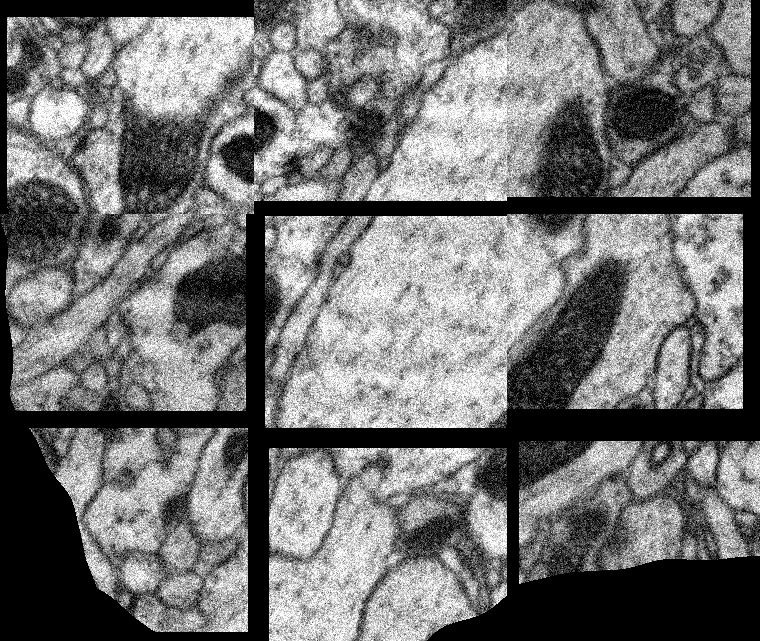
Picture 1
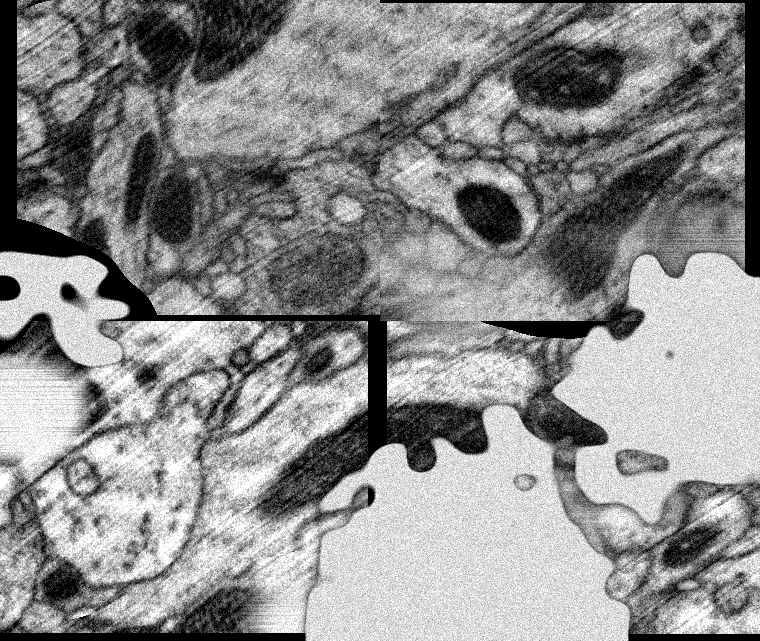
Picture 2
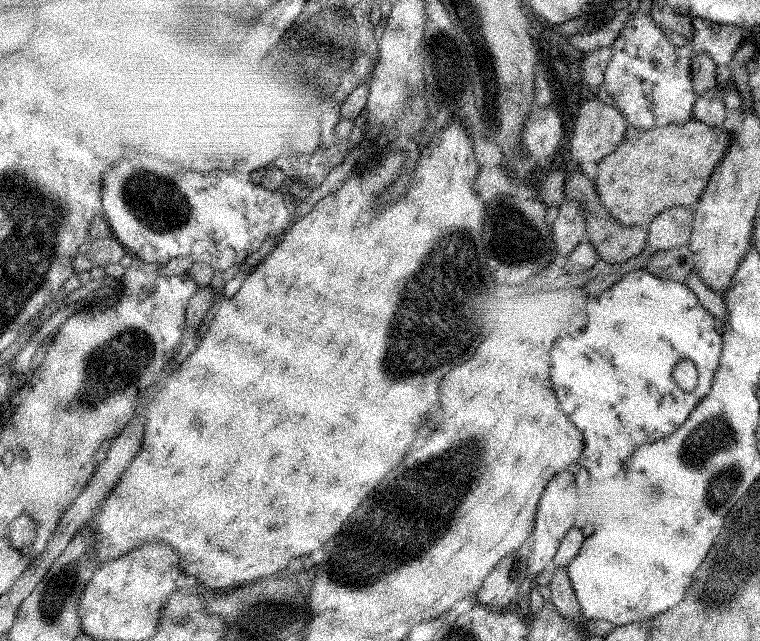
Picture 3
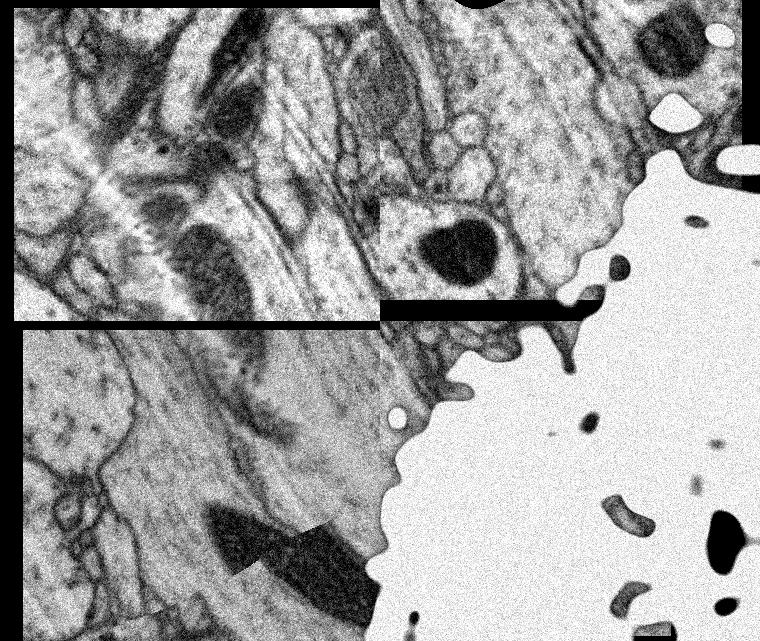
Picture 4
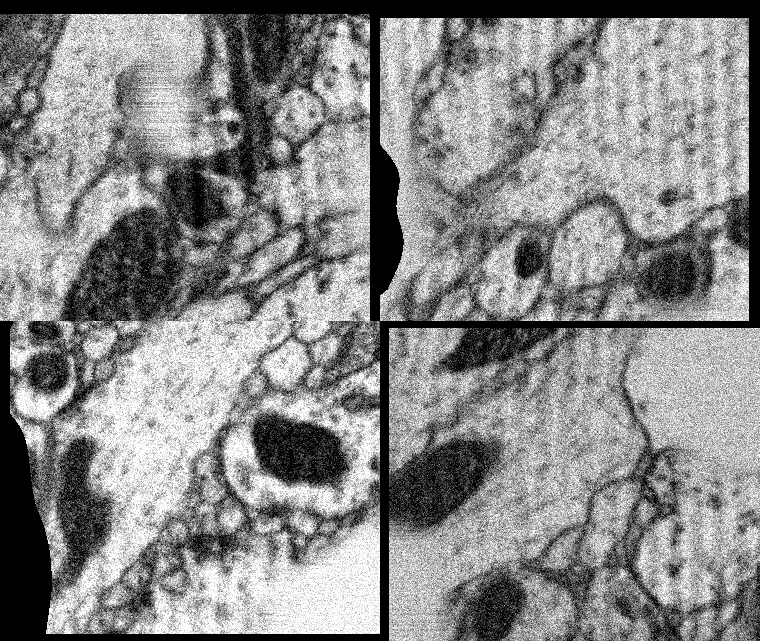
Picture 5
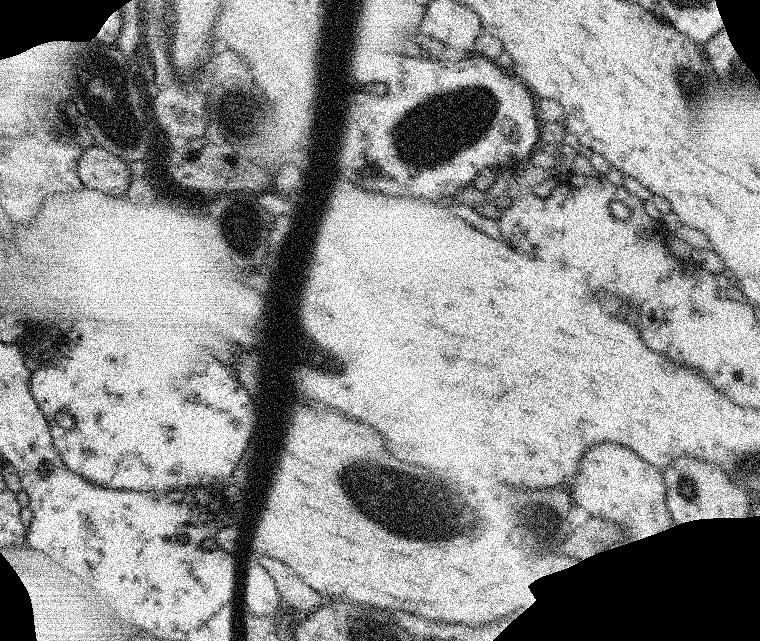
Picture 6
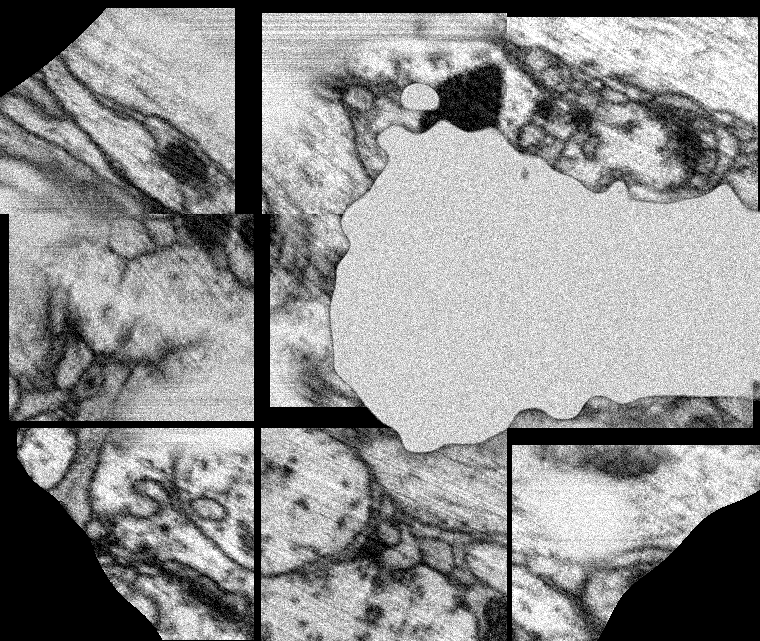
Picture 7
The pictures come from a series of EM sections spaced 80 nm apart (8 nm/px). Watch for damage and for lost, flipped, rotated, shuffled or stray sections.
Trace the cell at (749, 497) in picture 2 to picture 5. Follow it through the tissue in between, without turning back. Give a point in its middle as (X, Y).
(445, 315)

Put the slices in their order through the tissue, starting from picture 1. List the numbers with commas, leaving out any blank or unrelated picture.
1, 2, 3, 4, 5, 6, 7

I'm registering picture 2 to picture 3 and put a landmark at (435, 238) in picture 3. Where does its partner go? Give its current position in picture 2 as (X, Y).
(229, 80)

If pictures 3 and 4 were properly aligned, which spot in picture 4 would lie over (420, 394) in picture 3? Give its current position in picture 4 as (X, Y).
(245, 440)

